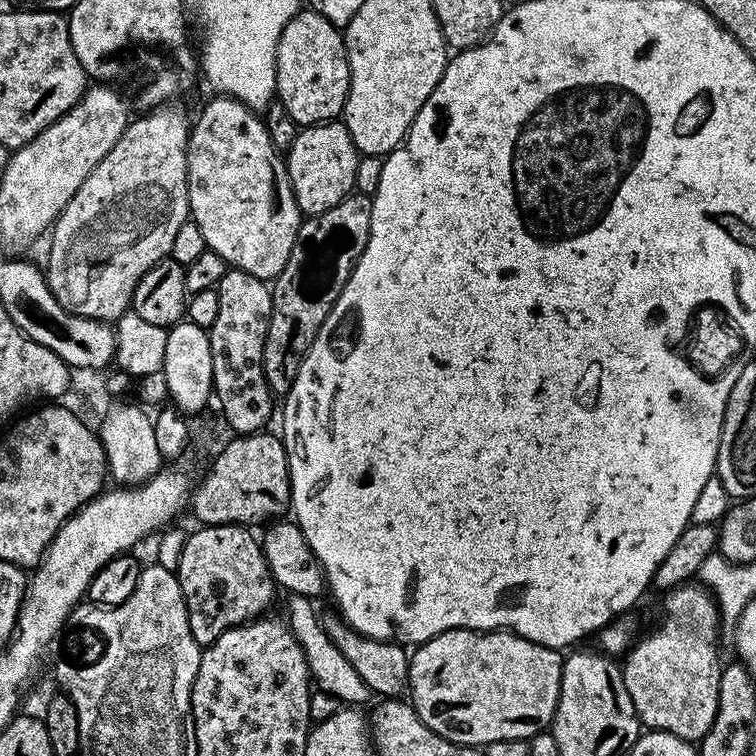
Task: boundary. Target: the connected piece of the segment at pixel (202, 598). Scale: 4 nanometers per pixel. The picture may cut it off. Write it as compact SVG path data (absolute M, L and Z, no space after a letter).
M205 524L195 529L197 532L188 532L184 538L184 545L180 551L180 561L175 566L175 574L178 582L182 586L182 598L186 602L186 610L188 611L188 621L190 622L190 634L194 638L194 642L201 646L212 644L227 628L232 628L236 624L247 624L250 620L263 617L264 612L272 604L272 588L274 589L274 581L268 563L264 557L264 550L259 539L252 537L253 529L243 524Z

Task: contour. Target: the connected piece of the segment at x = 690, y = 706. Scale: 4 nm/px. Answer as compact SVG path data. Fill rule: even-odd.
M696 582L681 584L679 588L674 588L671 592L667 593L663 597L663 600L664 621L649 636L644 636L641 640L639 637L623 657L622 671L624 673L624 681L626 682L626 690L630 694L630 702L634 702L634 710L645 729L669 732L683 740L699 742L704 739L704 735L710 730L710 726L714 726L714 714L718 714L718 690L720 689L722 659L720 660L719 654L716 653L716 632L718 633L718 629L720 628L720 612L716 609L716 602L713 600L711 592Z

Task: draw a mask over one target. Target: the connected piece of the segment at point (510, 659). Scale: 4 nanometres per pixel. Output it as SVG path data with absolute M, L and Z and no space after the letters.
M447 628L411 653L408 692L416 692L416 697L411 697L410 703L418 718L422 718L430 730L455 744L483 746L502 742L502 738L529 741L534 734L545 731L551 725L560 697L563 665L557 649L530 642L516 632Z

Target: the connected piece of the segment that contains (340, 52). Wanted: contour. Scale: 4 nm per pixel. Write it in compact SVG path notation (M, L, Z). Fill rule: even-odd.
M297 11L278 42L275 99L297 126L327 124L343 113L349 86L350 66L343 31L322 14Z

